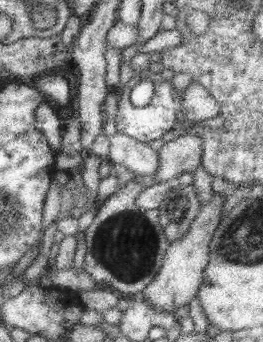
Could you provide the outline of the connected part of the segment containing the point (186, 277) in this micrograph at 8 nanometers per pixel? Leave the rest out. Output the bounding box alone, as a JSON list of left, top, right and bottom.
[139,195,224,314]

